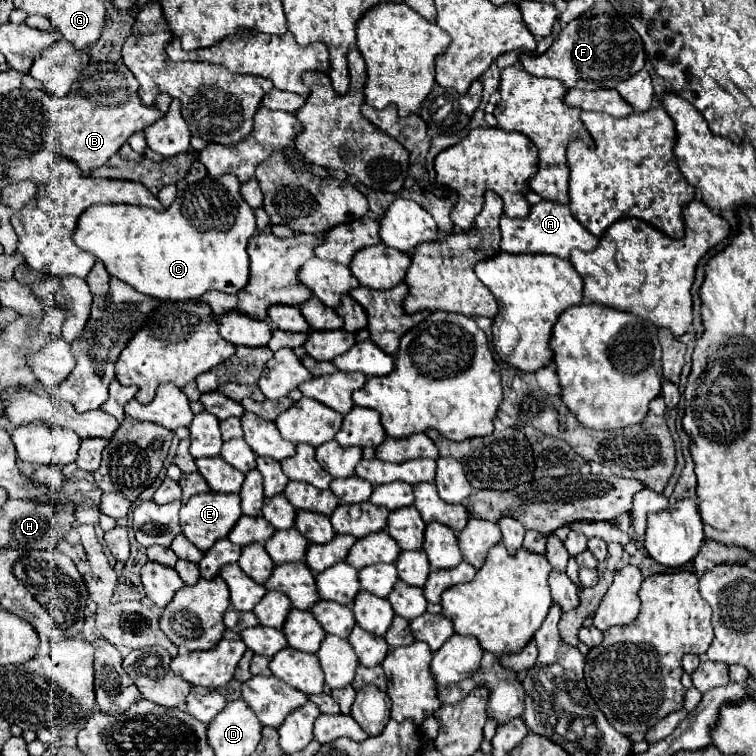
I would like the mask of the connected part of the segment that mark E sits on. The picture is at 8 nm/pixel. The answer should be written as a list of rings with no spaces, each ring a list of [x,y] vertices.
[[[197,494],[181,506],[181,530],[199,550],[207,552],[219,538],[225,538],[241,518],[239,494]]]

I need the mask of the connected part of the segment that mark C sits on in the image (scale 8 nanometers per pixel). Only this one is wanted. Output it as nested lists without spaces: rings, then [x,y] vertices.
[[[205,176],[183,192],[179,190],[173,204],[163,212],[127,204],[93,204],[79,216],[73,242],[103,260],[111,276],[157,300],[195,300],[209,290],[235,294],[249,280],[247,242],[255,234],[255,212],[241,198],[239,188],[235,176],[219,176],[219,180]]]

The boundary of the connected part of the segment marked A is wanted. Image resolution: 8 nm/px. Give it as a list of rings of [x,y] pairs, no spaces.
[[[541,200],[539,204],[531,206],[531,212],[527,218],[501,218],[501,252],[509,254],[519,254],[519,252],[529,252],[529,254],[551,254],[557,258],[569,258],[571,250],[595,250],[599,244],[599,238],[593,236],[587,228],[583,228],[569,212],[569,206],[557,204],[557,202],[547,202]]]

